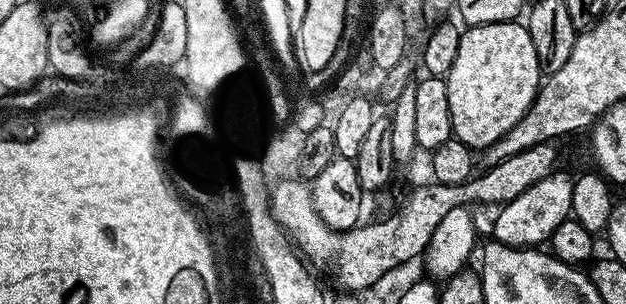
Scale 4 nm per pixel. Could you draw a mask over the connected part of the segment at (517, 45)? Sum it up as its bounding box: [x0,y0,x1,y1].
[444,21,540,149]

